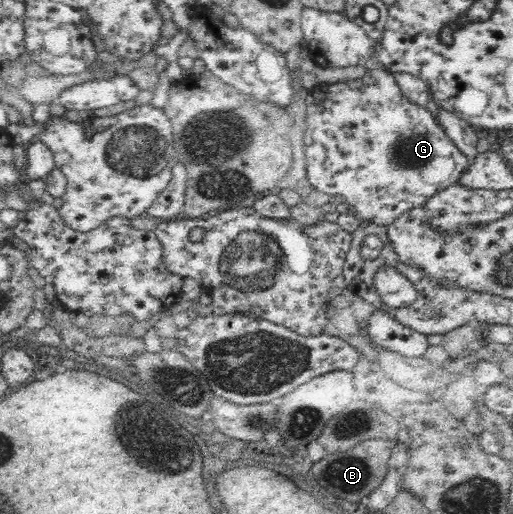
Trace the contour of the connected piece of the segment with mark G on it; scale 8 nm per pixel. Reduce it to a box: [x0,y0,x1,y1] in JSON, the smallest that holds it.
[294,69,470,227]

